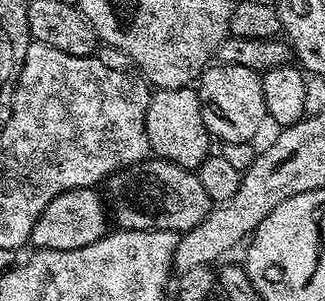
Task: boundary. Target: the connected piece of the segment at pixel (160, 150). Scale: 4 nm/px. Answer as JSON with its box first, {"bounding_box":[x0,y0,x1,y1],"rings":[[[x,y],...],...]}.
{"bounding_box":[146,88,214,171],"rings":[[[195,88],[156,89],[146,107],[146,137],[148,148],[161,161],[169,161],[183,169],[196,171],[207,160],[214,145],[202,119],[200,95]]]}

